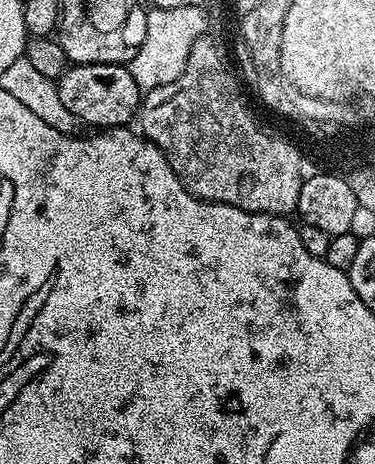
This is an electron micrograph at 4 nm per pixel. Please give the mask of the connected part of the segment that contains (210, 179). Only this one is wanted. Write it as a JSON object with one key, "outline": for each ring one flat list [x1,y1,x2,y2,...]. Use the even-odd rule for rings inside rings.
{"outline":[[199,38,190,48,182,76,143,95,138,111,139,129,149,142,163,152,178,180,196,198,204,202,221,202,255,214,291,215,297,209,299,192,303,186,300,183,296,151,282,142,275,142,256,133,235,93,236,88,226,70,225,61,222,60,222,52,209,41]]}

